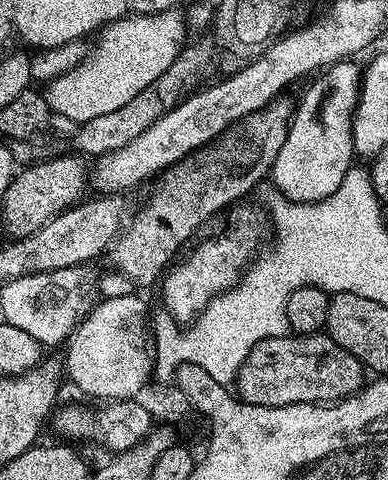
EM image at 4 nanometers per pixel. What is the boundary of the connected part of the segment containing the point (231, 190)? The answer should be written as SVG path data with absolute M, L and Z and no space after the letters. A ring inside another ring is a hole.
M278 96L262 110L248 114L235 132L226 133L205 149L188 154L156 179L157 187L138 208L133 223L122 229L111 247L113 262L117 265L114 267L120 273L126 274L138 287L149 286L153 281L154 285L182 253L181 245L204 222L211 221L220 210L228 211L234 204L248 199L245 197L264 178L266 181L294 114L294 99L285 97Z

